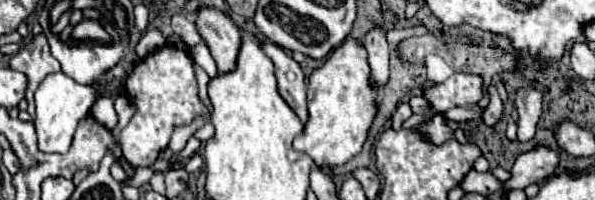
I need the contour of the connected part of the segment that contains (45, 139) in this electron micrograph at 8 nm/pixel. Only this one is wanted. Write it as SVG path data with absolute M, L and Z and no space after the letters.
M119 63L116 66L112 66L110 70L106 70L104 76L96 84L90 84L90 86L74 82L64 72L54 72L54 74L46 76L42 80L42 84L38 86L36 94L34 94L34 102L36 102L36 120L34 120L34 126L36 126L36 134L38 134L38 148L42 152L60 152L60 154L68 152L72 136L74 136L74 130L76 130L78 122L90 112L92 104L96 102L98 90L104 84L122 78L124 74L125 68L122 63Z

